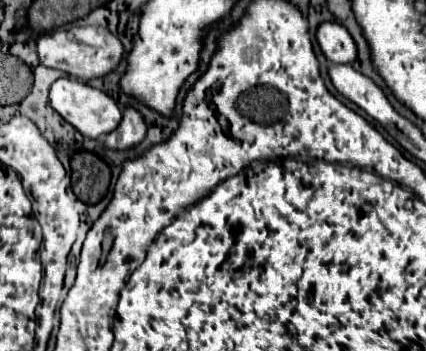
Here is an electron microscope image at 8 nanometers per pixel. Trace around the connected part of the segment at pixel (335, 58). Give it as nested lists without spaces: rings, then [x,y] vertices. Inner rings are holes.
[[[338,22],[320,24],[316,38],[326,58],[330,58],[330,62],[334,64],[352,64],[358,58],[356,42],[348,34],[348,30],[344,30],[344,26]]]

